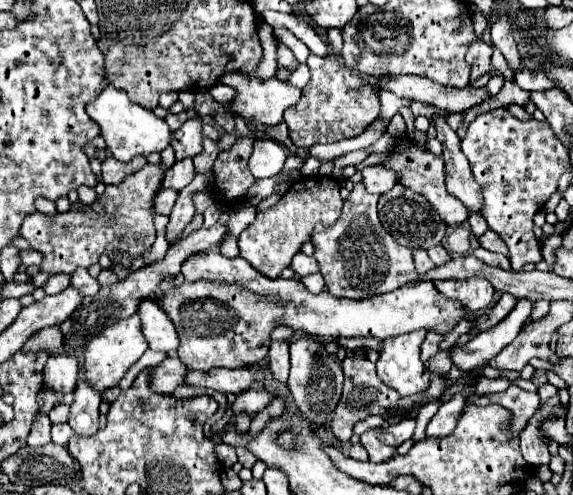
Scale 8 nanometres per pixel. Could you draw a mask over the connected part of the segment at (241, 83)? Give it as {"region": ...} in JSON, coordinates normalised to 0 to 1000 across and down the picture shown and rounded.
{"region":[[[398,145],[384,164],[414,180],[407,224],[428,240],[445,236],[459,253],[490,248],[497,220],[525,200],[525,180],[487,160],[455,164],[435,160],[421,145]]]}

